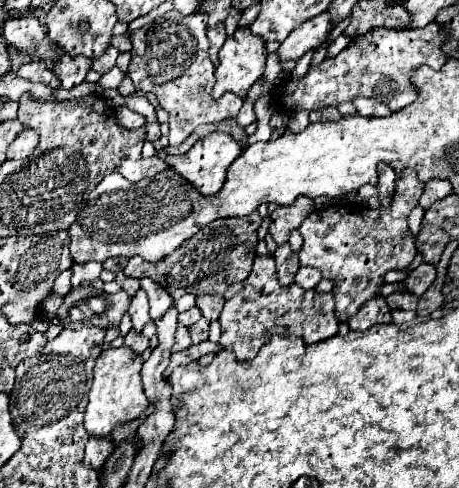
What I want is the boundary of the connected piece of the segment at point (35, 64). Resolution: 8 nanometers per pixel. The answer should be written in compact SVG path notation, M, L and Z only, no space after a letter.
M32 61L32 63L22 65L22 67L16 71L16 75L18 75L20 79L40 81L40 83L44 83L44 85L48 85L48 87L50 87L52 79L56 79L56 75L54 75L42 61Z

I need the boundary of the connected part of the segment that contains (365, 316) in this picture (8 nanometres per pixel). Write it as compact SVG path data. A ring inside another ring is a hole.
M374 297L364 303L356 315L348 319L352 331L364 331L376 323L390 323L390 307L386 305L384 297Z

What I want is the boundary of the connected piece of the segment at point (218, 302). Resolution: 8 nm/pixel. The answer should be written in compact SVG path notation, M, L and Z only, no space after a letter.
M208 293L196 295L196 307L202 311L202 315L208 321L218 319L218 315L222 311L222 305L224 305L224 297L220 297L220 295L208 295Z

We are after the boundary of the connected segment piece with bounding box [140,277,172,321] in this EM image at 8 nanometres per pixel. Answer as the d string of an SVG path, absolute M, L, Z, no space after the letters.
M148 277L142 279L140 283L142 283L142 289L146 291L146 295L150 299L150 317L152 317L152 321L162 319L164 313L172 307L172 297L168 295L168 291L164 291L164 287L150 281Z

